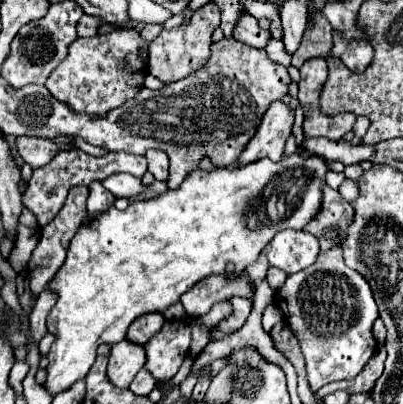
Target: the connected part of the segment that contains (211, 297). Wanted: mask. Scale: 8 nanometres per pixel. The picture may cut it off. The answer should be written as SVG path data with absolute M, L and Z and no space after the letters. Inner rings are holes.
M213 275L197 283L197 287L191 287L185 295L181 295L181 303L189 317L203 317L205 313L211 311L215 303L227 301L235 295L255 299L255 285L247 283L243 277L229 283L221 279L221 275Z

